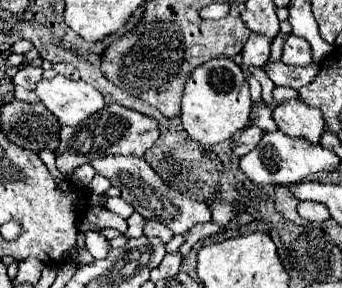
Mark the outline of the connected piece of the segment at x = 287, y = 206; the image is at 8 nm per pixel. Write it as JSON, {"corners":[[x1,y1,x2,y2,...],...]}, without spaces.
{"corners":[[284,187,276,189,276,209,286,219,292,219,294,223,300,223,302,217,296,213,296,205,298,205,298,199,294,199,294,195,290,195,290,191,286,191]]}

